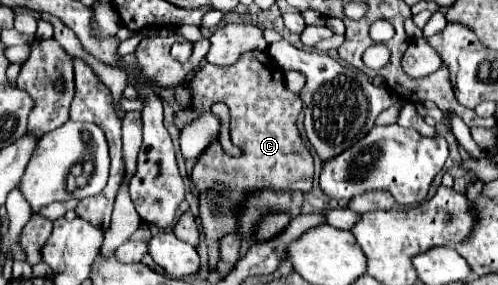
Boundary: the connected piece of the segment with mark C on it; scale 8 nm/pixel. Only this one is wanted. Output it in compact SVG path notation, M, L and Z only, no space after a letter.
M248 51L244 53L236 65L220 67L206 63L190 81L190 89L194 93L194 111L178 111L176 127L184 125L184 121L192 121L198 111L210 111L212 103L226 103L230 113L238 117L234 127L234 145L242 149L238 159L228 157L220 143L212 145L208 153L200 155L192 181L200 195L200 219L206 233L210 267L216 267L220 257L220 239L226 233L236 231L236 213L240 209L242 199L250 189L298 189L302 193L312 191L314 163L308 147L302 143L296 119L302 111L302 99L284 89L284 71L272 61L268 53Z

